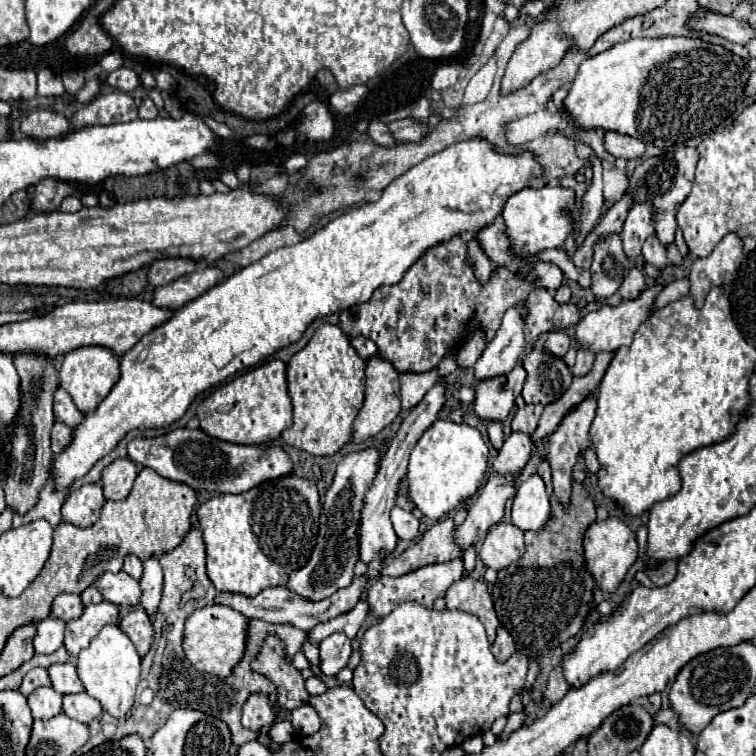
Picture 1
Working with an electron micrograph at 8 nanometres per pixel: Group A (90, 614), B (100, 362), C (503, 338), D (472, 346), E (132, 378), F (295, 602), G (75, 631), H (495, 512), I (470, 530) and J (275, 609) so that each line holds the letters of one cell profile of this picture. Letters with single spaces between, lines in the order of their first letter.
A G
B
C
D
E
F J
H I

